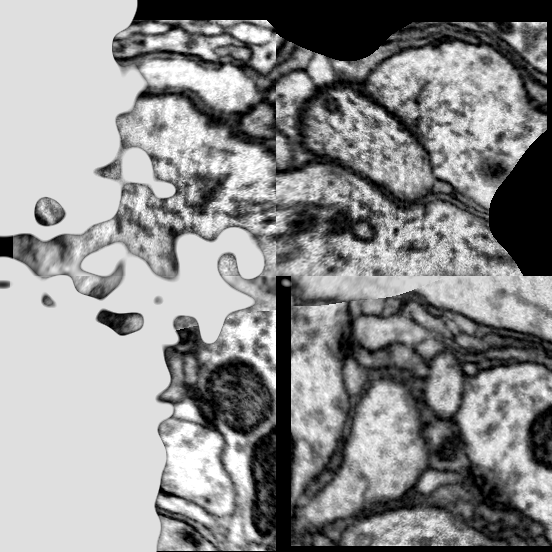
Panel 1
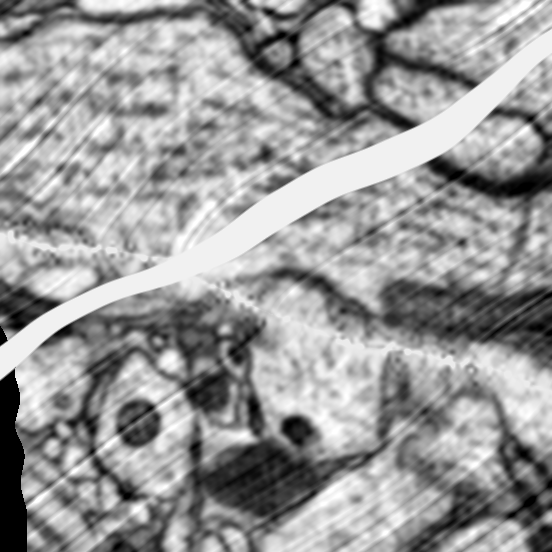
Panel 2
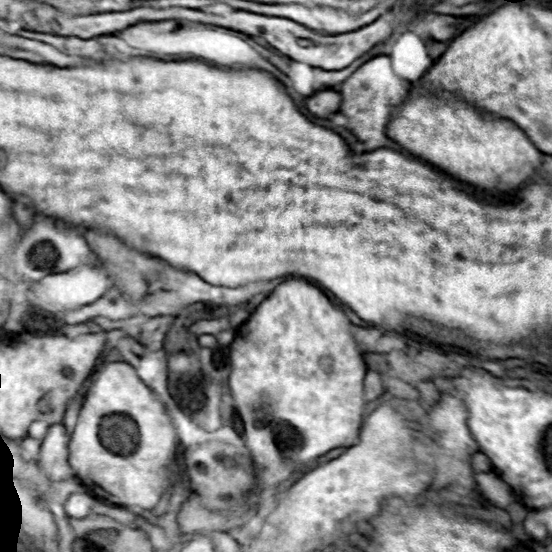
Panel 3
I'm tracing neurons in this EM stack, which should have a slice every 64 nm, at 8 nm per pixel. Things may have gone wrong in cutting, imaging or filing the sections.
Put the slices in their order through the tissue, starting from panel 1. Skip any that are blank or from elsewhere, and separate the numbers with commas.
1, 3, 2

